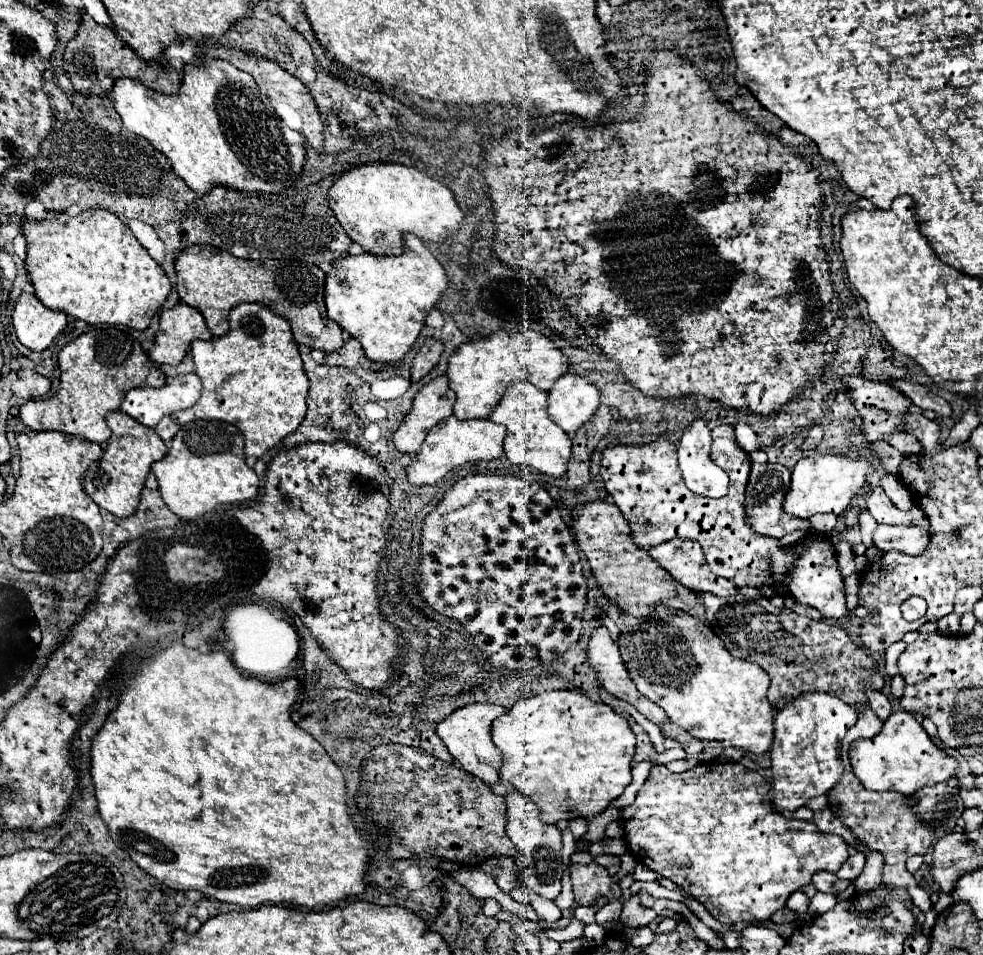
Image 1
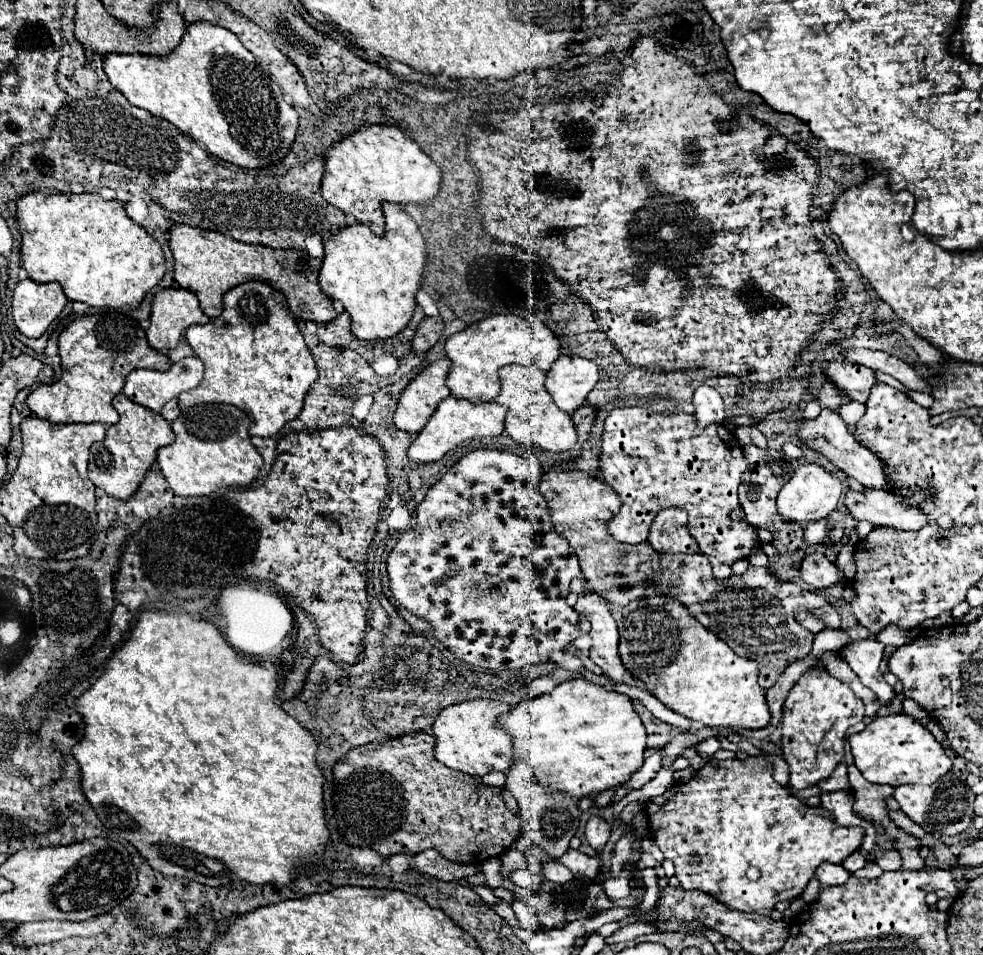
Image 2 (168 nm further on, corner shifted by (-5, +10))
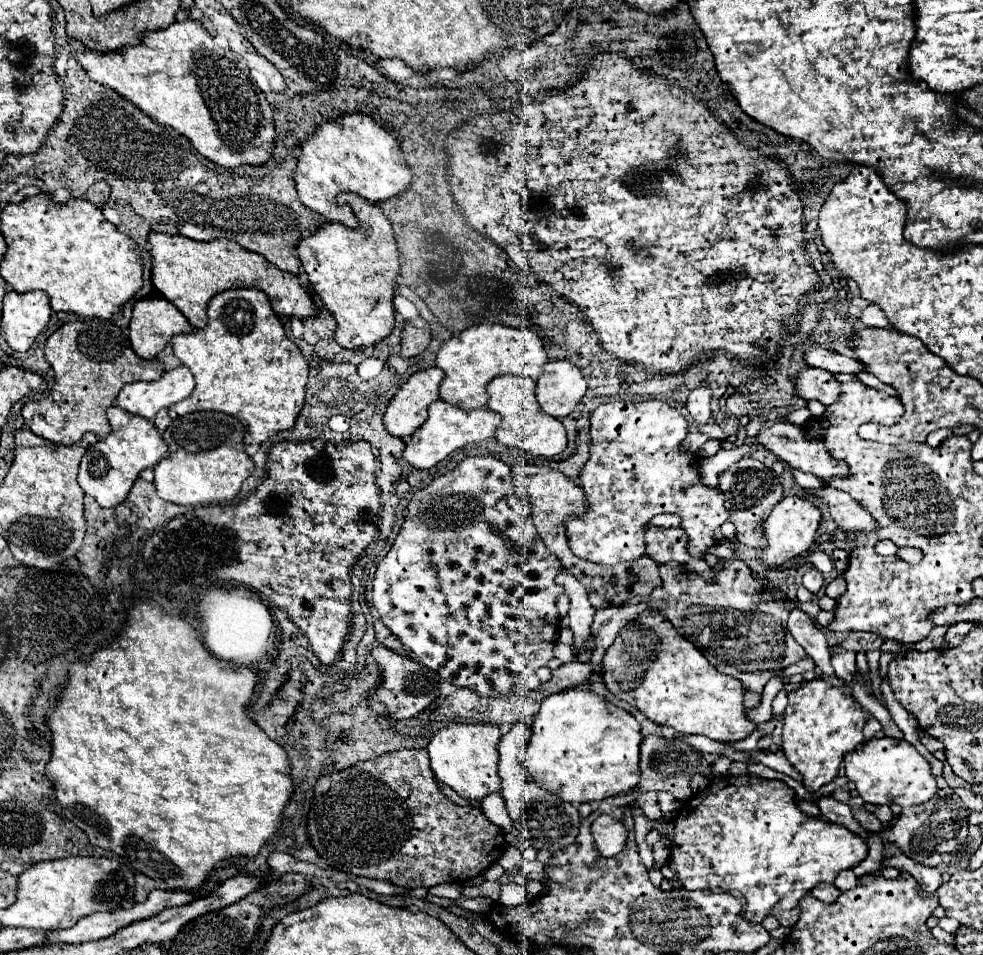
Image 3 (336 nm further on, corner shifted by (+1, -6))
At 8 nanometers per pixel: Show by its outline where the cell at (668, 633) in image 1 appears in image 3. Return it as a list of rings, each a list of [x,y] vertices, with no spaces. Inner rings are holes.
[[[657,610],[641,612],[633,622],[629,622],[615,638],[611,648],[607,650],[603,662],[603,682],[607,690],[637,708],[645,718],[657,722],[659,726],[671,726],[679,734],[701,734],[709,736],[711,740],[719,742],[737,742],[745,740],[753,730],[755,724],[747,718],[743,706],[745,688],[731,676],[721,676],[711,668],[707,658],[683,636],[679,636],[673,624]]]

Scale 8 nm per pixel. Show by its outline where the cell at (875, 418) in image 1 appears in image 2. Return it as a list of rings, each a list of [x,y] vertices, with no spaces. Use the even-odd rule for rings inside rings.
[[[829,362],[825,366],[825,372],[841,392],[861,404],[869,400],[871,388],[877,382],[875,372],[871,368],[863,368],[851,362]]]

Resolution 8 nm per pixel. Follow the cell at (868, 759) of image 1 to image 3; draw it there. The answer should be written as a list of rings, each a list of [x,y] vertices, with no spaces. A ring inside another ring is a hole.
[[[871,738],[863,748],[845,756],[845,776],[855,784],[859,796],[869,804],[899,804],[913,806],[923,804],[935,796],[937,784],[931,776],[929,762],[917,752],[917,748],[905,740],[895,738]]]

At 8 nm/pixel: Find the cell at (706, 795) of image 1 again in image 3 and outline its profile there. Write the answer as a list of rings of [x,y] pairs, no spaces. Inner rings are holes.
[[[741,778],[713,780],[711,786],[701,792],[705,794],[701,804],[693,804],[675,818],[675,838],[669,866],[679,874],[683,888],[739,890],[747,900],[745,918],[751,922],[763,922],[769,914],[795,908],[815,884],[833,882],[841,870],[849,870],[865,860],[869,848],[859,834],[821,818],[809,820],[809,816],[797,808],[795,792],[783,780],[751,780],[747,784],[731,782],[741,782]]]

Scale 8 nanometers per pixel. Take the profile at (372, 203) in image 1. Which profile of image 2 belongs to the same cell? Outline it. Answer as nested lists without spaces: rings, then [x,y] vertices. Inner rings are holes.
[[[395,126],[361,128],[325,152],[323,198],[341,212],[351,214],[359,224],[369,226],[377,236],[383,236],[385,232],[383,202],[415,204],[425,210],[437,200],[439,190],[439,166]]]

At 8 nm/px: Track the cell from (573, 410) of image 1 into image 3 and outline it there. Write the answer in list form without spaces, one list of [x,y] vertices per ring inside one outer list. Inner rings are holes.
[[[555,360],[545,364],[543,374],[537,380],[535,394],[541,408],[561,420],[573,412],[585,396],[585,390],[587,382],[581,370],[567,360]]]

